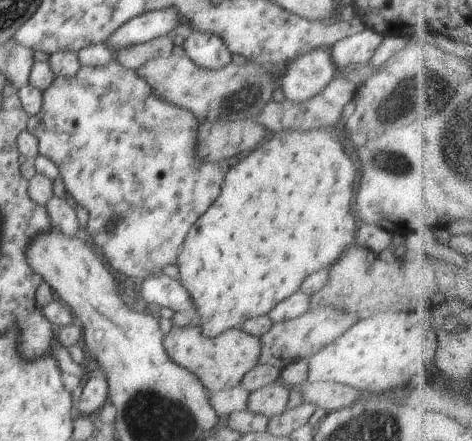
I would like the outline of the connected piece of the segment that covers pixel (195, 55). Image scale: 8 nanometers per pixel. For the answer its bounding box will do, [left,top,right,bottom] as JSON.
[183,30,231,70]

